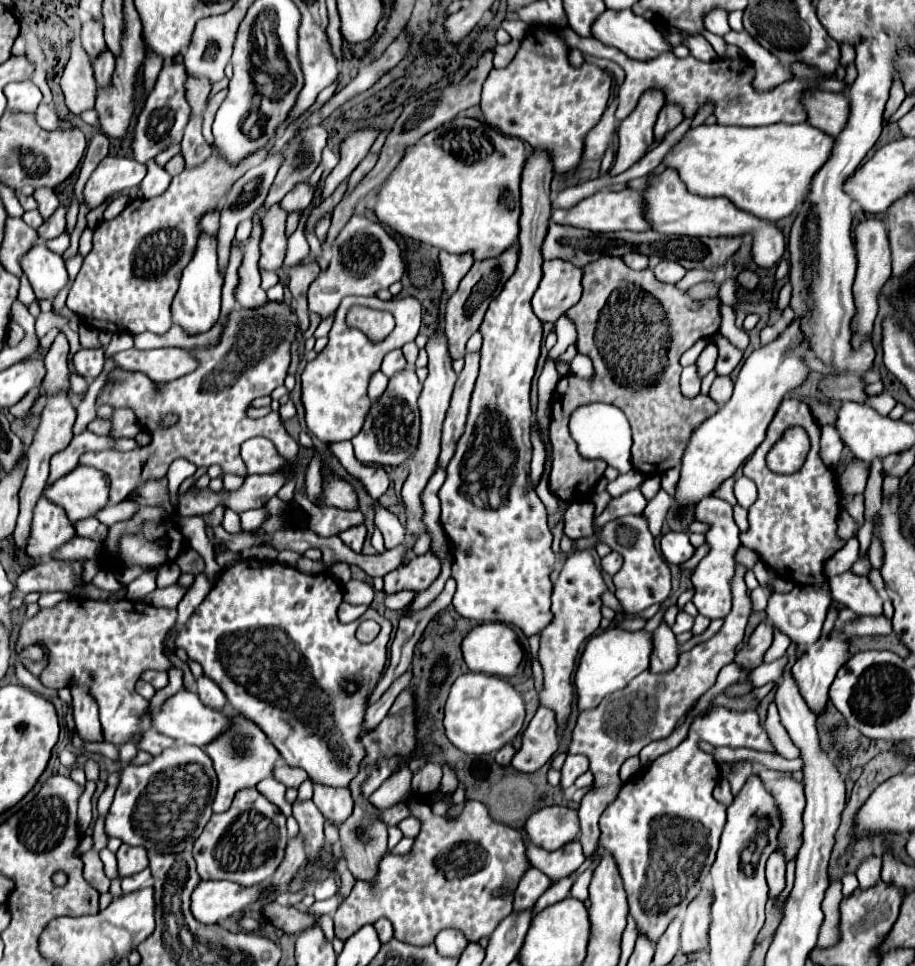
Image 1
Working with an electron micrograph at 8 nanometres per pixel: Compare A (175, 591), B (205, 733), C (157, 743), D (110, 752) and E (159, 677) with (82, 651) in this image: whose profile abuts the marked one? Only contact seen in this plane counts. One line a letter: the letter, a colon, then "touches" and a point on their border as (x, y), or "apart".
A: touches (157, 606)
B: touches (151, 720)
C: touches (142, 735)
D: touches (111, 742)
E: touches (152, 670)

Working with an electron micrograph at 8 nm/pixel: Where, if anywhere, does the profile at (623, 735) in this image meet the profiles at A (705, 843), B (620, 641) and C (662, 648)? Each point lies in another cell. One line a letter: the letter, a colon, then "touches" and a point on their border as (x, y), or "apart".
A: touches (603, 812)
B: touches (614, 691)
C: touches (666, 672)

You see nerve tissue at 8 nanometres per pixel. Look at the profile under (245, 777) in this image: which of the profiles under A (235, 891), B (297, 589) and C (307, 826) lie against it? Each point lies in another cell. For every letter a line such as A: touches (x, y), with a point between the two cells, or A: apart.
A: apart
B: touches (261, 729)
C: apart

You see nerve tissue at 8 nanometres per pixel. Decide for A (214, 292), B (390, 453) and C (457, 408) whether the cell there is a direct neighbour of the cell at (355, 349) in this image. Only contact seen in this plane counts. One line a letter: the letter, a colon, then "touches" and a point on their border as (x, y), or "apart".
A: apart
B: touches (363, 422)
C: apart

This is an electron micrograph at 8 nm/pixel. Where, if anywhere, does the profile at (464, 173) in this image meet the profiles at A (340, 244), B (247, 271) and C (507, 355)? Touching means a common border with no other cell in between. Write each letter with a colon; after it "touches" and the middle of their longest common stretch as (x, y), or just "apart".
A: touches (383, 224)
B: apart
C: touches (519, 201)

